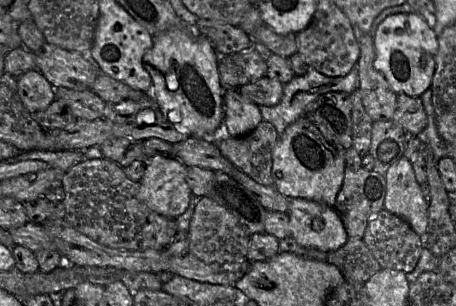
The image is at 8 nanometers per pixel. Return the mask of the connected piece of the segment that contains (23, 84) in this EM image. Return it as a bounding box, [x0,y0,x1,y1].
[16,70,55,114]

